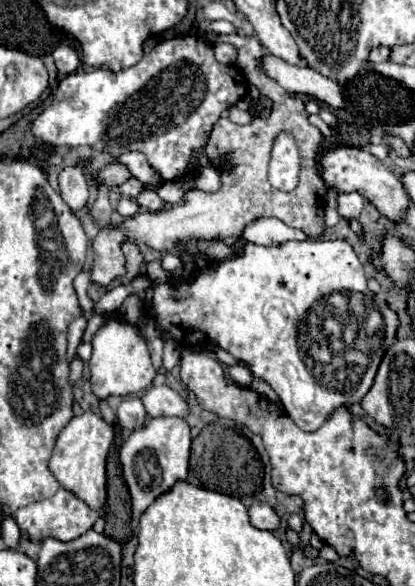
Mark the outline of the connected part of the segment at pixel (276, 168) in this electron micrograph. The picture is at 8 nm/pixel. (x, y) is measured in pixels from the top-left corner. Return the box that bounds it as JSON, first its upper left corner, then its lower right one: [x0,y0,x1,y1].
[268,133,298,191]

